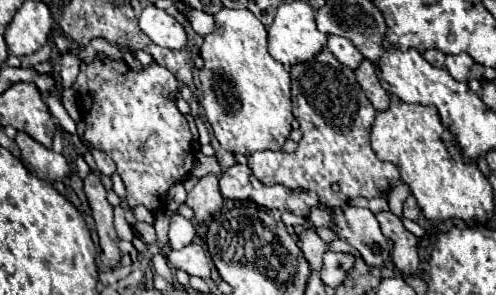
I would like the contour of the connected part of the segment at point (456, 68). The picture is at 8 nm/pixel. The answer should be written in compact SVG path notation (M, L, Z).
M447 54L447 72L455 80L467 80L471 66L473 66L473 58L469 54Z

